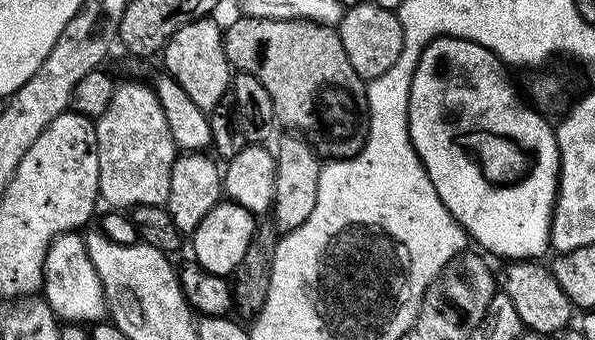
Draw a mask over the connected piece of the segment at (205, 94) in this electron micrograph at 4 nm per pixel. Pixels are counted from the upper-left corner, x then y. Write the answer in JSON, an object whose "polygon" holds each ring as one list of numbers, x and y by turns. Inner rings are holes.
{"polygon":[[211,16,199,17,197,21,186,23,174,31,162,54,163,72,173,77,178,87,190,95,190,100,205,111,210,111,220,104,223,97,229,96,234,76,233,67,226,59,224,50,224,29,216,26,212,20]]}

